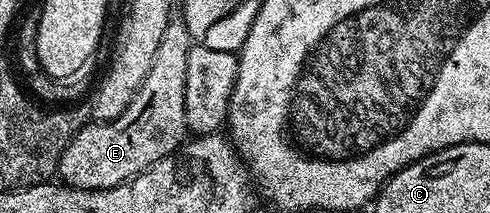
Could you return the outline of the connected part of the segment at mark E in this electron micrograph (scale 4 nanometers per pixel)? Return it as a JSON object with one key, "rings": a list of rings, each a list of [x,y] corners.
{"rings":[[[170,21],[166,25],[166,33],[162,37],[162,45],[158,45],[158,53],[154,57],[154,65],[150,73],[146,73],[146,81],[138,89],[138,93],[126,105],[126,113],[114,117],[108,123],[89,122],[77,131],[68,143],[67,149],[60,158],[59,178],[69,187],[97,191],[110,189],[114,185],[141,175],[146,168],[154,165],[162,157],[173,154],[185,142],[188,122],[186,121],[186,57],[190,57],[193,46],[192,38],[183,21]]]}

